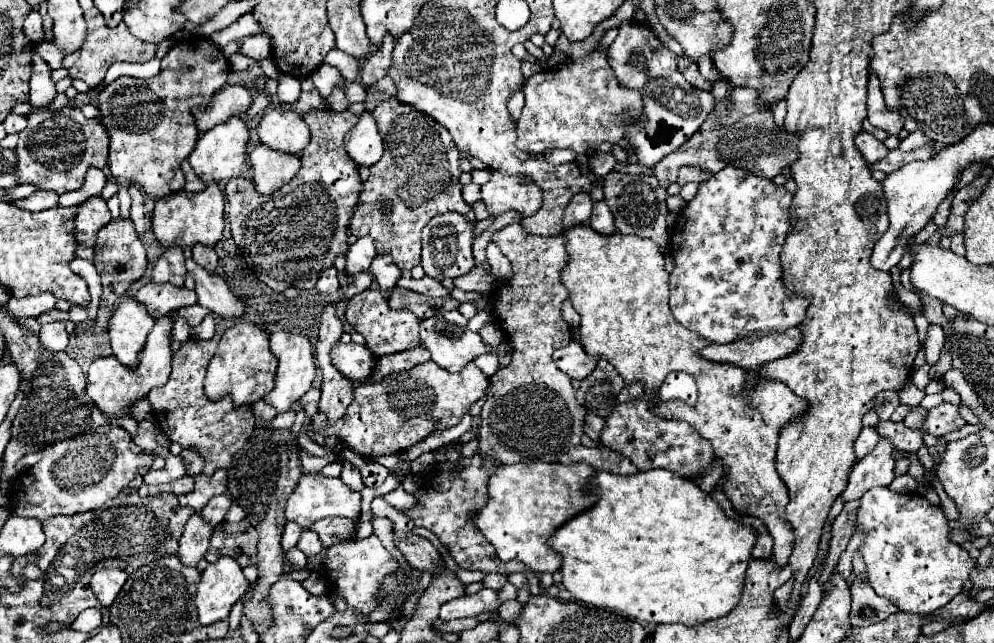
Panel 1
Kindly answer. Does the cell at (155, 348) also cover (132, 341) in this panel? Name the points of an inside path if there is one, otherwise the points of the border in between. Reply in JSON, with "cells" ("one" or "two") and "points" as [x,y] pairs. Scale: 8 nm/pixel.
{"cells":"two","points":[[112,355],[122,365],[135,367],[138,364],[139,352],[143,350],[149,332],[155,325],[155,319]]}

